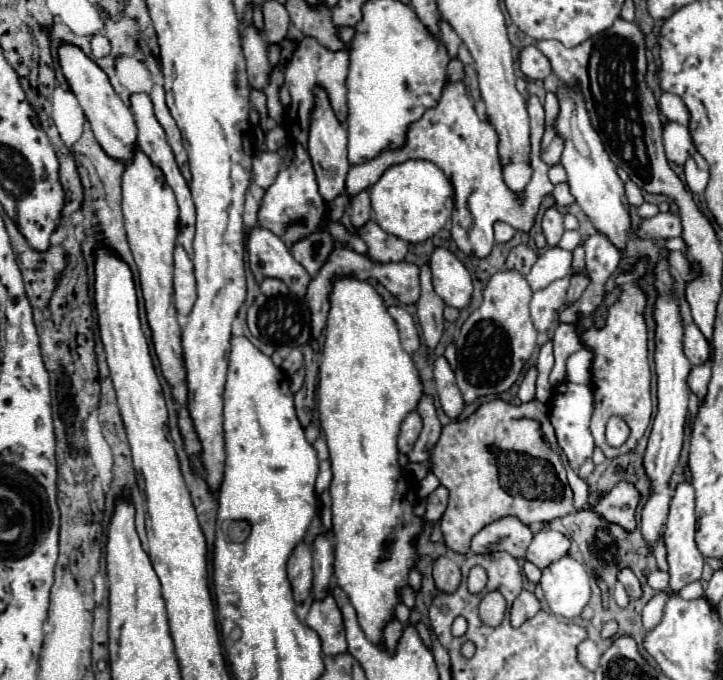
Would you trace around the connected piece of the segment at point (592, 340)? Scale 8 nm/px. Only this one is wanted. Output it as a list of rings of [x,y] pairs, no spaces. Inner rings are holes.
[[[638,262],[634,272],[620,274],[618,284],[622,288],[620,300],[608,308],[606,328],[596,330],[592,326],[592,320],[582,320],[582,344],[588,346],[594,352],[594,366],[592,366],[592,390],[594,390],[594,414],[592,414],[592,434],[596,440],[596,446],[602,448],[606,458],[616,458],[626,452],[632,452],[638,444],[638,440],[644,436],[650,416],[652,416],[652,398],[650,398],[651,372],[648,361],[648,336],[646,336],[646,322],[644,322],[644,306],[646,296],[644,292],[634,284],[636,278],[644,274],[646,262]],[[610,416],[620,416],[628,428],[630,436],[626,444],[620,448],[610,448],[604,440],[604,428]]]

